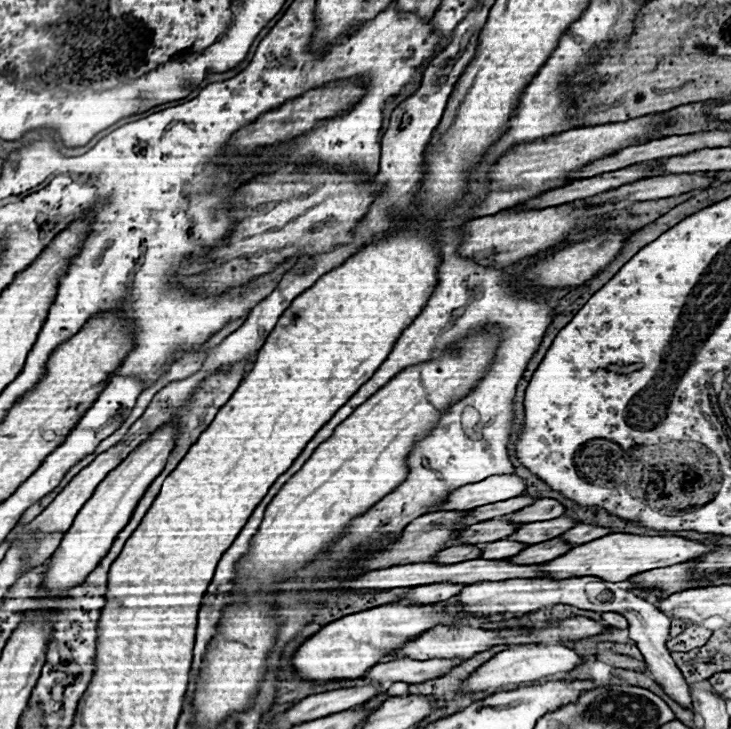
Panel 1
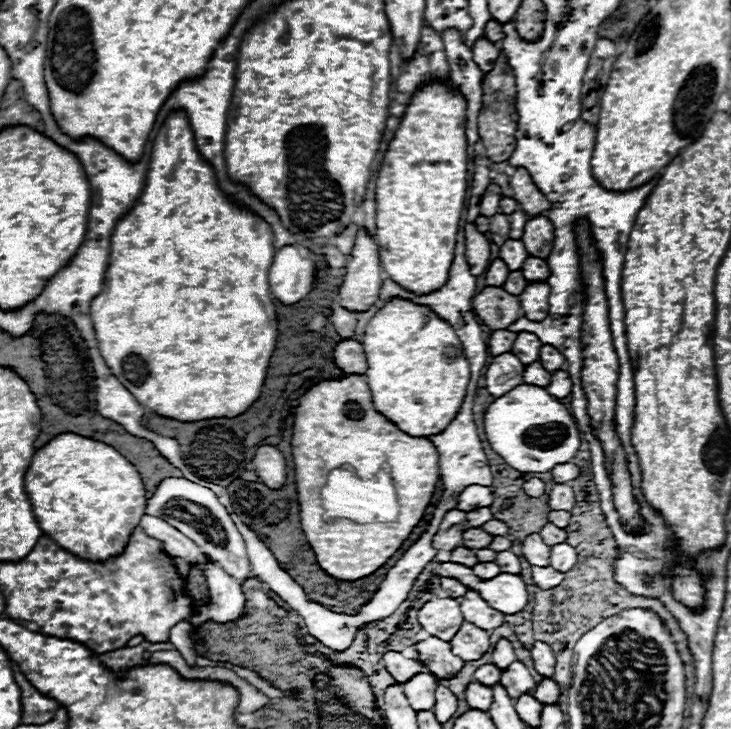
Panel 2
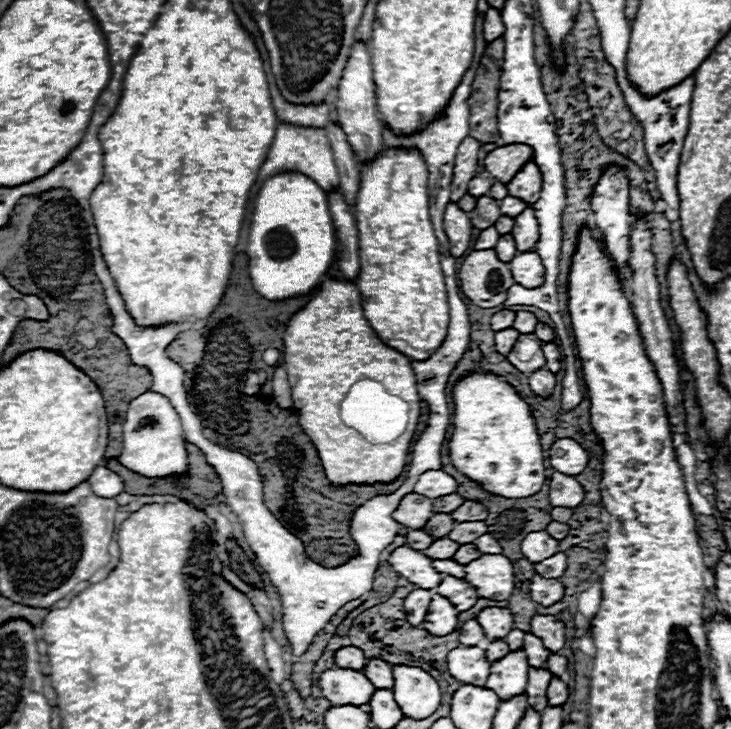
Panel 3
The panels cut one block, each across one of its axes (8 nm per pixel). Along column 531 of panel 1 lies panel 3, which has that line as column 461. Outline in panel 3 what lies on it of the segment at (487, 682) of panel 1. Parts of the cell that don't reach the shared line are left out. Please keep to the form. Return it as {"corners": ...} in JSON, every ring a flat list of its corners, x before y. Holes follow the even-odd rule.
{"corners":[[458,646,448,652,448,672,462,684,484,686,490,662,480,646]]}

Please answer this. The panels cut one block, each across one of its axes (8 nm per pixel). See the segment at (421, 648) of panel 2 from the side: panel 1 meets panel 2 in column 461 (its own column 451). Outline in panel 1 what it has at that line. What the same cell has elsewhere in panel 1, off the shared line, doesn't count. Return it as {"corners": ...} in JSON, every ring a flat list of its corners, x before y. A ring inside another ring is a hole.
{"corners":[[396,658,392,662,380,662,372,666,364,680,368,682,408,682,420,684,432,678,440,678,448,670,460,666,460,658,430,658,430,660,412,660,412,658]]}

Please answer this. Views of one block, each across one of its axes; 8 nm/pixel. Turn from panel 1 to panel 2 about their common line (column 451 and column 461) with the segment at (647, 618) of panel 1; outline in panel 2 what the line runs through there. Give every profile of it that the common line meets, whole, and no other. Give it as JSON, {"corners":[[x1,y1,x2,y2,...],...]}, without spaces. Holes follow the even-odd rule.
{"corners":[[470,590,464,598,458,598,458,602,462,608,464,620,468,620,484,630,494,630,504,624,504,614,490,608,488,602,484,602,474,590]]}

